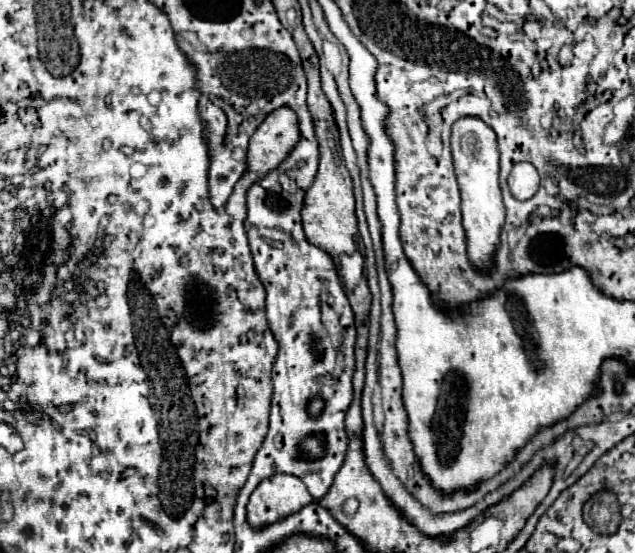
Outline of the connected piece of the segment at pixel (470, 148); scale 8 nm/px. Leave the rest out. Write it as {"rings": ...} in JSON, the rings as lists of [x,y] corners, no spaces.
{"rings":[[[460,118],[452,126],[452,156],[458,186],[462,192],[462,222],[468,238],[468,258],[480,270],[488,270],[498,248],[500,230],[504,224],[504,204],[498,186],[498,144],[496,134],[478,118]]]}

